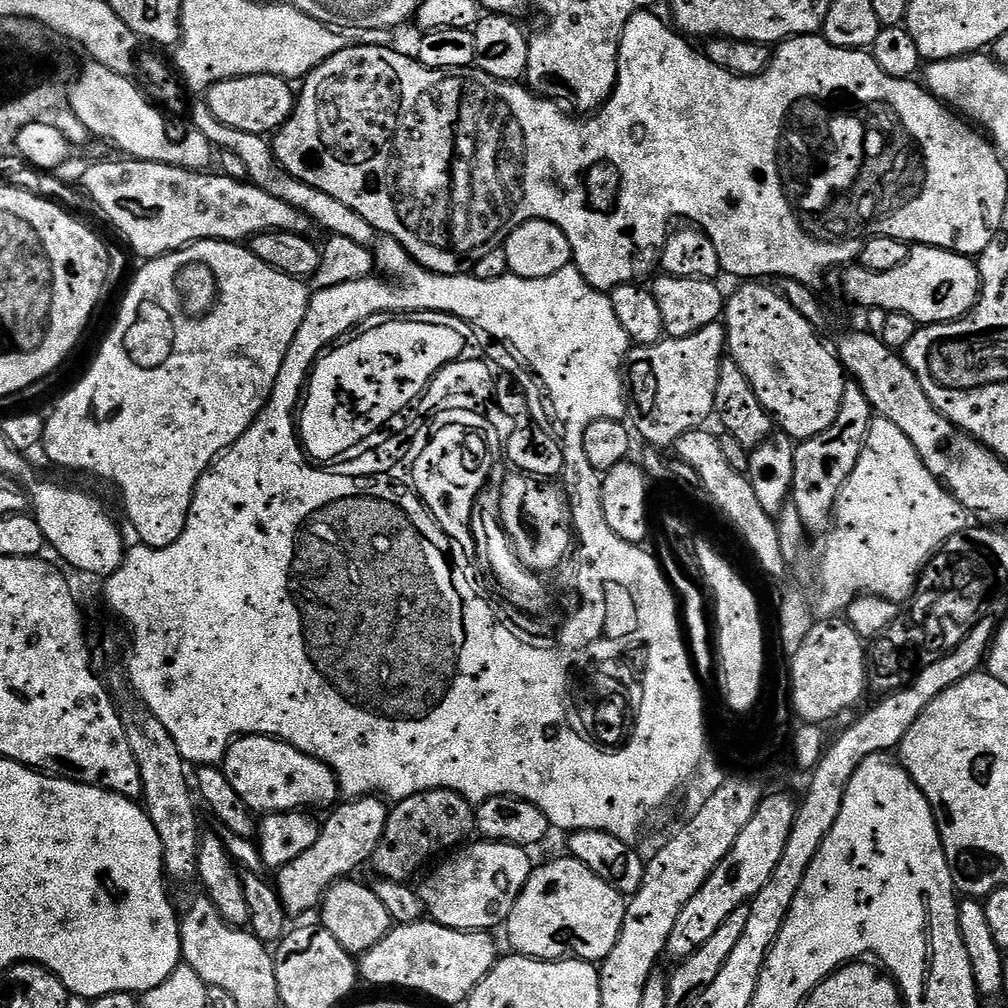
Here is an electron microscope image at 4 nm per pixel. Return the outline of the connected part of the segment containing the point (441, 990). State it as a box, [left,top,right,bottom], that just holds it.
[358,922,497,1005]

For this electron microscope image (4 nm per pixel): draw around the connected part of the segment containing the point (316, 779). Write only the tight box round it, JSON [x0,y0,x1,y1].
[222,736,342,814]

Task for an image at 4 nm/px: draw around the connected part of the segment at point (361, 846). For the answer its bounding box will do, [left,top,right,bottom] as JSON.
[274,794,389,914]

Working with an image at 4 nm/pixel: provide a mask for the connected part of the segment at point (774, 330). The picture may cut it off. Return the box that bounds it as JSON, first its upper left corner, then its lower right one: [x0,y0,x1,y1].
[722,282,846,441]

